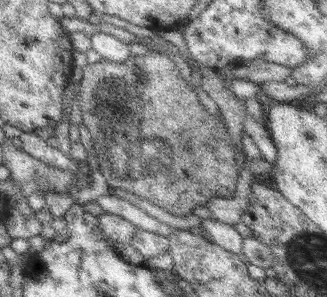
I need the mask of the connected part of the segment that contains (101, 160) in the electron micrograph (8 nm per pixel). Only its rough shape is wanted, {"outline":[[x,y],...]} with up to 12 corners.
{"outline":[[166,54],[82,67],[110,189],[174,217],[233,197],[239,151]]}

